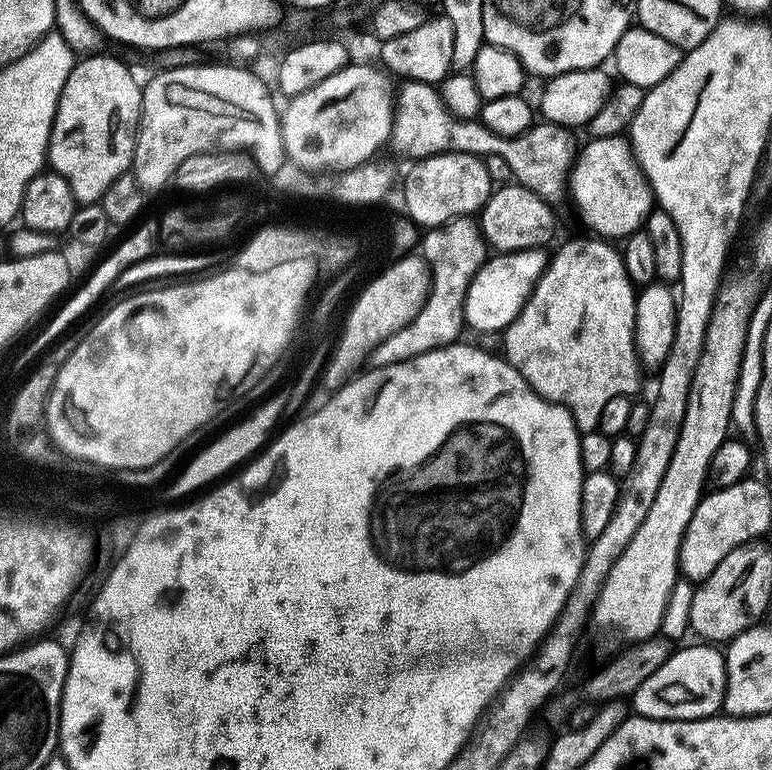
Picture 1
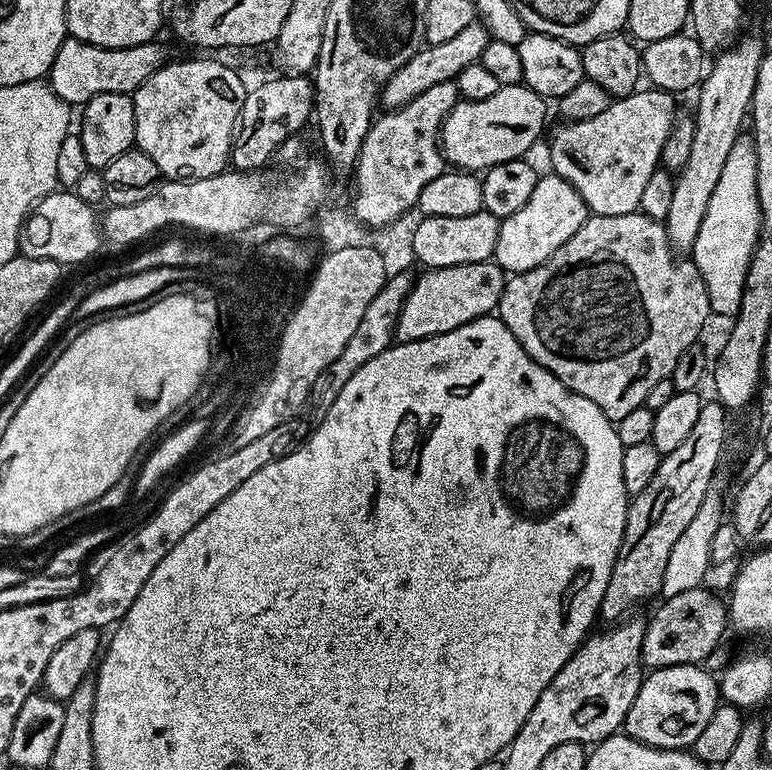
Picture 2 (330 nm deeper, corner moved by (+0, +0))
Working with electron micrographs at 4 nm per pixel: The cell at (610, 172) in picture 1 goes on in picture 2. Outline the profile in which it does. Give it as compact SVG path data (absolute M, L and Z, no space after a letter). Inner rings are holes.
M555 174L541 175L534 186L534 194L526 201L526 206L514 214L503 217L498 230L498 246L496 247L495 263L505 273L515 274L534 270L542 262L546 262L578 230L588 221L590 215L582 194L568 180Z

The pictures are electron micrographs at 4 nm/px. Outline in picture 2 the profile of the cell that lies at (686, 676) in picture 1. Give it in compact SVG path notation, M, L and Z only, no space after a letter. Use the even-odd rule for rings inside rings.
M679 664L665 668L653 668L640 682L640 689L624 719L623 731L651 748L691 749L693 742L702 734L710 714L714 714L716 705L721 703L720 685L717 677L711 676L700 664Z

